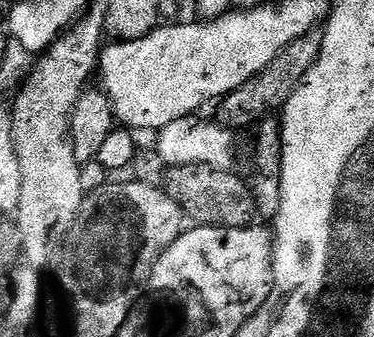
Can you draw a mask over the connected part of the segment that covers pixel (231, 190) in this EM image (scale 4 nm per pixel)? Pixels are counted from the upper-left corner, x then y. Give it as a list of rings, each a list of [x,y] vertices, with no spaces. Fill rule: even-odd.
[[[208,165],[174,166],[167,170],[162,181],[165,193],[184,210],[184,216],[196,225],[213,225],[223,229],[247,229],[257,220],[254,195],[249,182],[224,167]]]

